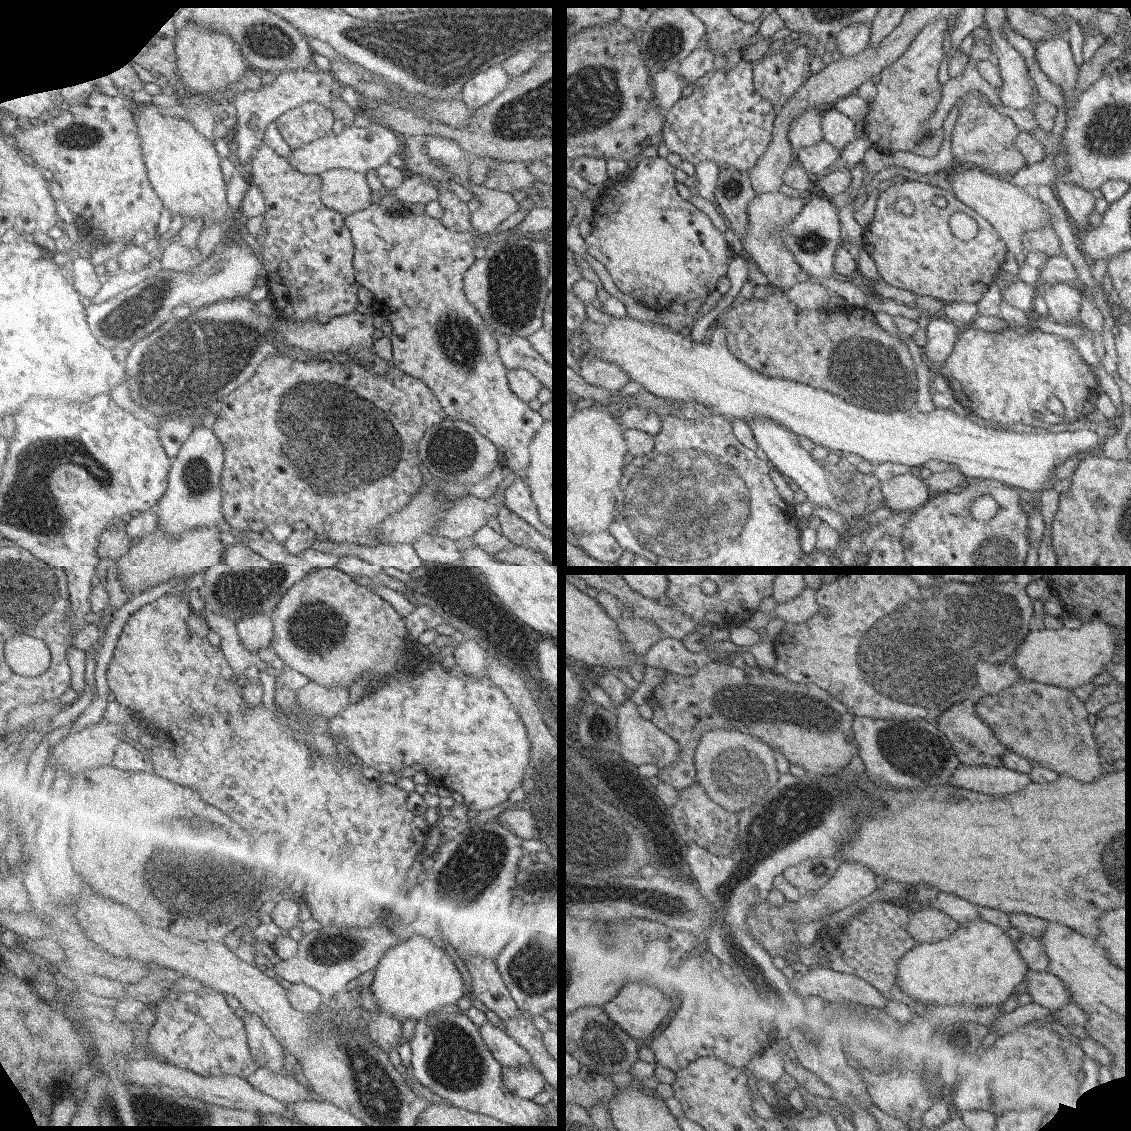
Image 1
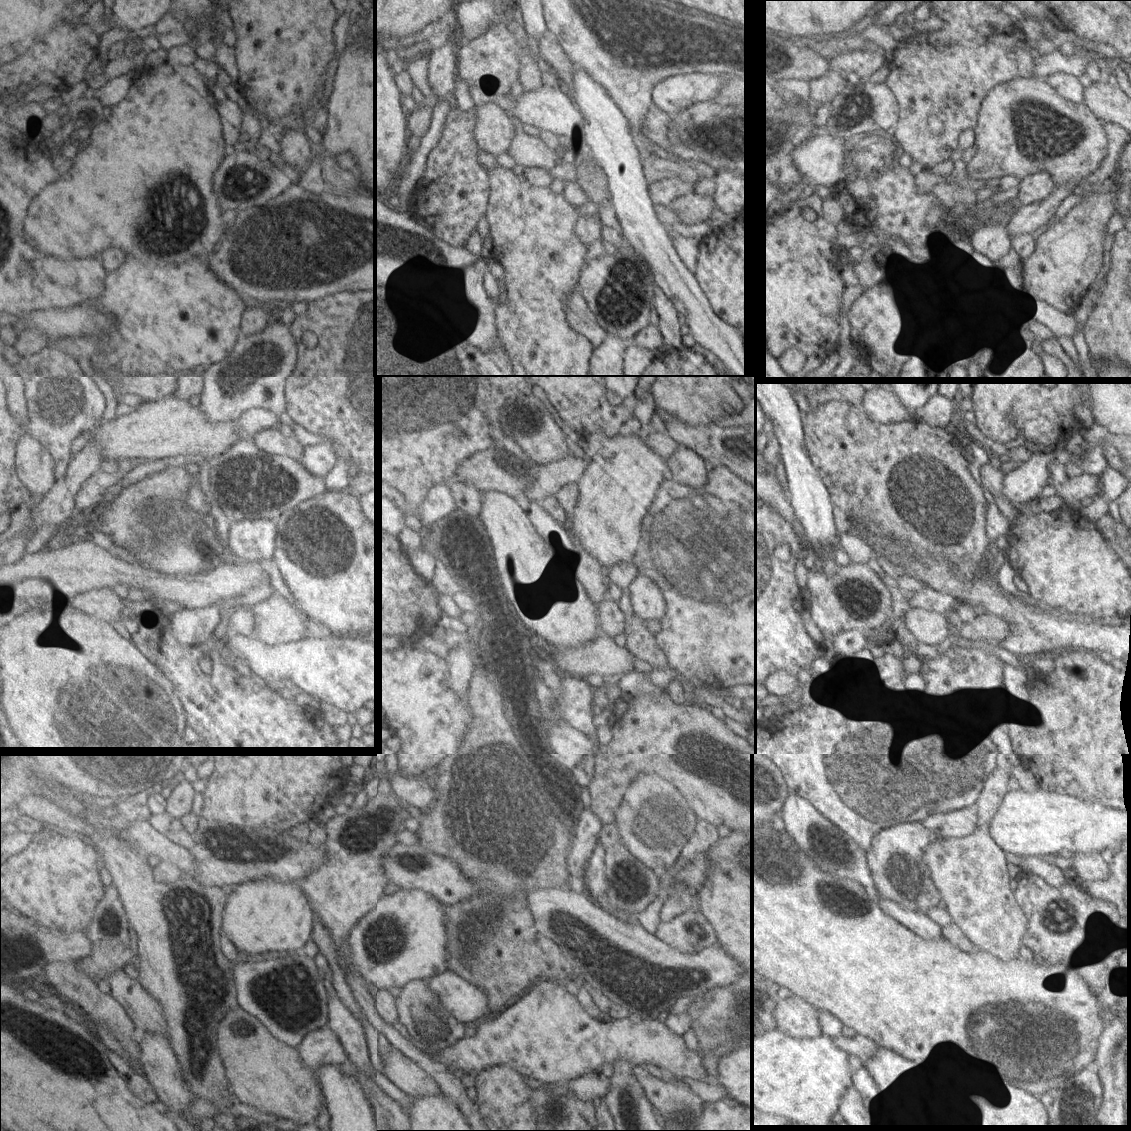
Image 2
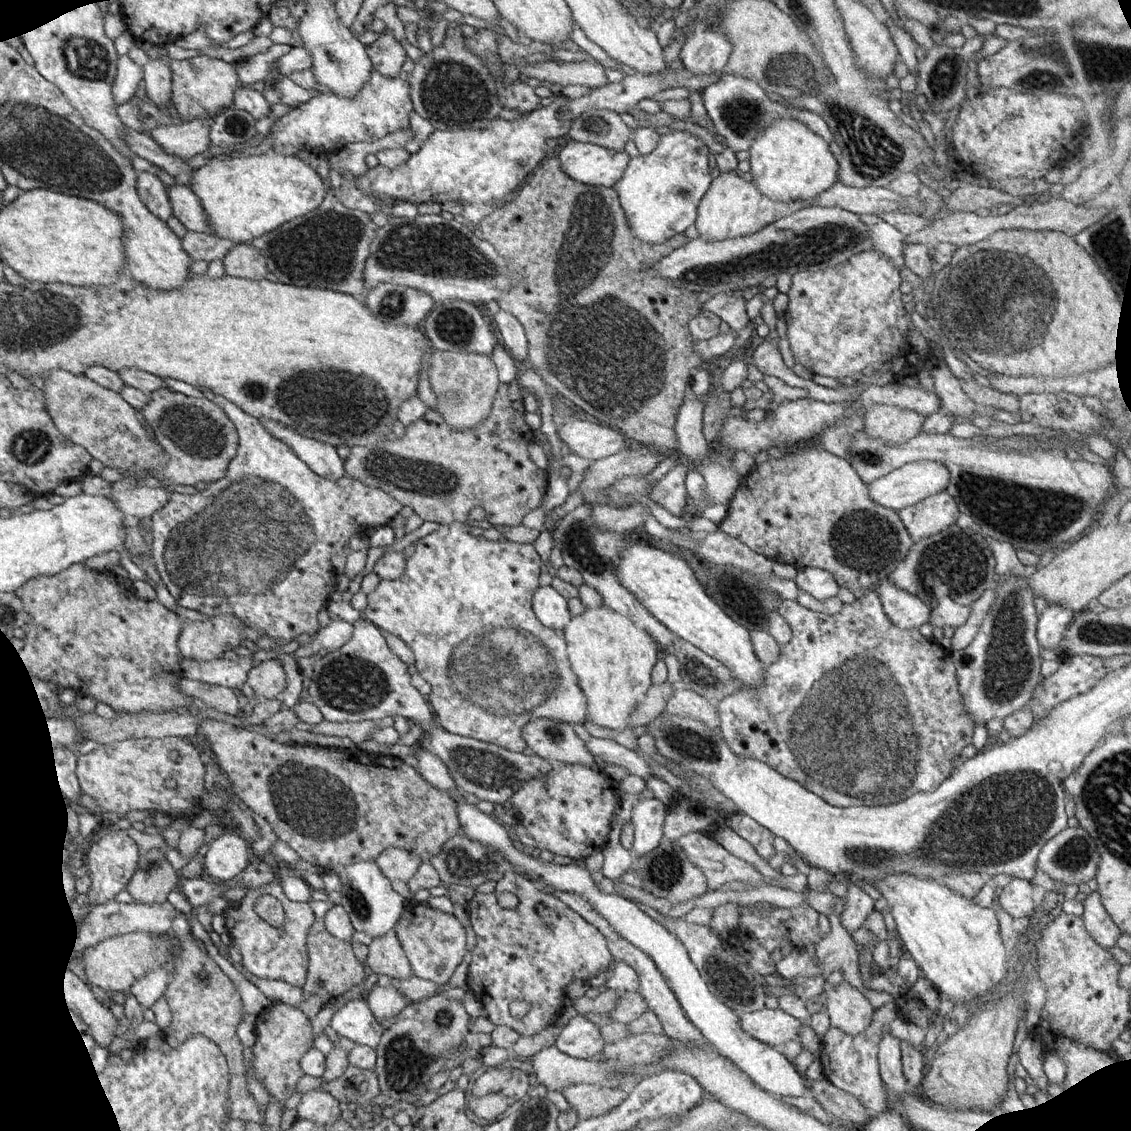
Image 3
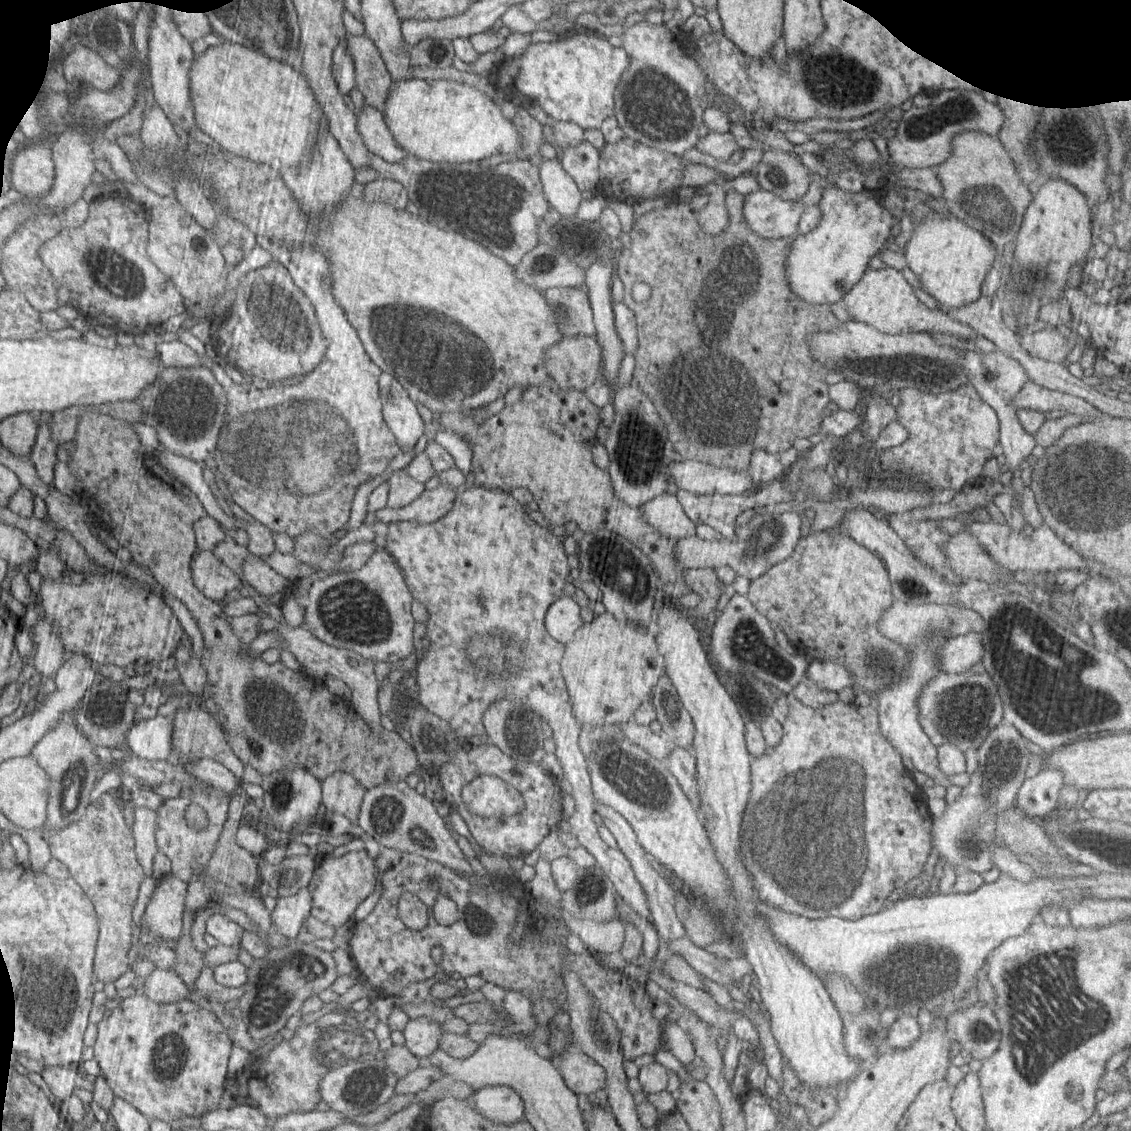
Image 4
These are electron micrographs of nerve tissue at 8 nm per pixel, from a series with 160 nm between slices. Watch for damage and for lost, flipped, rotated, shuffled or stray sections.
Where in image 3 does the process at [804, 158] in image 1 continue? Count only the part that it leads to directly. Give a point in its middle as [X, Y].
[354, 1020]

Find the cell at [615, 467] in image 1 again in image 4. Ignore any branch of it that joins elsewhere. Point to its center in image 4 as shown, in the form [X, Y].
[610, 667]

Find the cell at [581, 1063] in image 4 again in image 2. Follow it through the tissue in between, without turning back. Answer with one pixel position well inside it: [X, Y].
[551, 108]

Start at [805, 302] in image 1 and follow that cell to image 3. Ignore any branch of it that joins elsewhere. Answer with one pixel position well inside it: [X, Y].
[397, 863]

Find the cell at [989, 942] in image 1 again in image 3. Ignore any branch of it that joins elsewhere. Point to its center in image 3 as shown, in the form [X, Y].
[244, 198]

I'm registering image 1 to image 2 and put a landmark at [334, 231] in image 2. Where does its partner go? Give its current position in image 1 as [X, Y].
[213, 339]

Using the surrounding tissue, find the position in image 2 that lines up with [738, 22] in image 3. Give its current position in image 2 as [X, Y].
[263, 1082]

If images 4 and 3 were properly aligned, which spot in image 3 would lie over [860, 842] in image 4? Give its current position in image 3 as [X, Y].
[911, 714]

